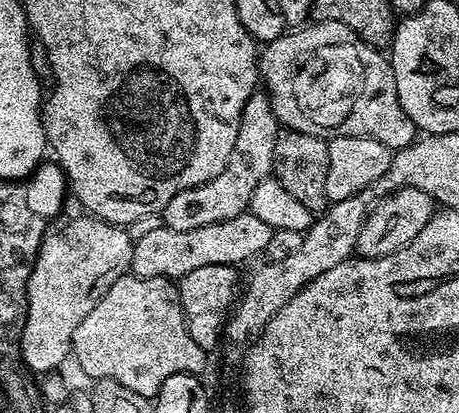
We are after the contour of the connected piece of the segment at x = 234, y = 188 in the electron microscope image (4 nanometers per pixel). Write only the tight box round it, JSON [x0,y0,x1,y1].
[162,90,282,230]

